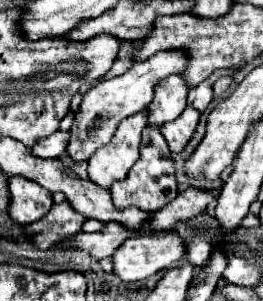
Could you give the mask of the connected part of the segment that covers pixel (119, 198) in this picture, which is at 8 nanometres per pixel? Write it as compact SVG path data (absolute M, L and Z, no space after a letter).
M150 126L146 128L146 134L142 134L138 162L130 168L130 174L124 180L114 182L110 192L112 192L114 206L118 208L136 206L148 214L152 214L154 210L160 210L162 206L166 206L166 202L176 198L178 188L174 178L174 164L170 158L170 148L166 146L166 140L160 134L160 128L150 128Z

